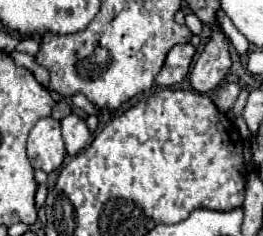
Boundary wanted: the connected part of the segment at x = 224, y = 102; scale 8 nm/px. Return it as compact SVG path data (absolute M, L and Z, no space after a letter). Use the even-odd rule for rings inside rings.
M223 83L215 93L213 93L213 103L217 105L217 109L221 113L227 113L231 111L237 95L241 93L241 89L235 85L235 83Z

